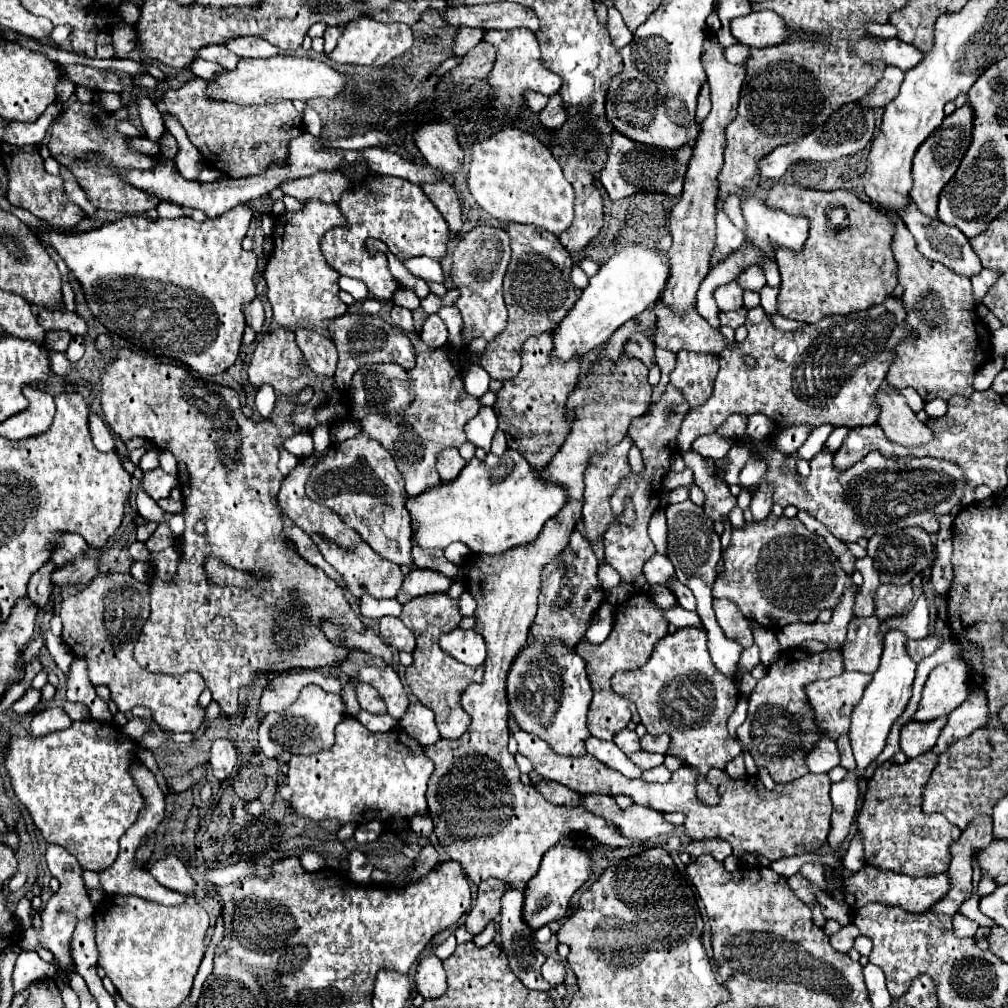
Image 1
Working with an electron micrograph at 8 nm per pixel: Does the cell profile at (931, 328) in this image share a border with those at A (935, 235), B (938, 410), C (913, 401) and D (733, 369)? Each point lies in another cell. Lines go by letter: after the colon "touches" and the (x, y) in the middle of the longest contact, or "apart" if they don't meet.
A: touches (922, 254)
B: touches (937, 398)
C: touches (909, 387)
D: touches (902, 342)

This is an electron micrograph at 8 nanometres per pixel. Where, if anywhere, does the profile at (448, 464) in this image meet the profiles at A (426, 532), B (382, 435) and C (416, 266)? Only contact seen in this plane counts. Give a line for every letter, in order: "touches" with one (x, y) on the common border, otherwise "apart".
A: touches (457, 476)
B: touches (439, 475)
C: apart

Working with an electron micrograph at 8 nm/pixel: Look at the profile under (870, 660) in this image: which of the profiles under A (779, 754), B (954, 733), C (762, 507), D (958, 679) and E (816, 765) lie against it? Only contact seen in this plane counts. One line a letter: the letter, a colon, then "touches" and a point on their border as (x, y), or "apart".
A: touches (843, 660)
B: apart
C: apart
D: apart
E: apart

